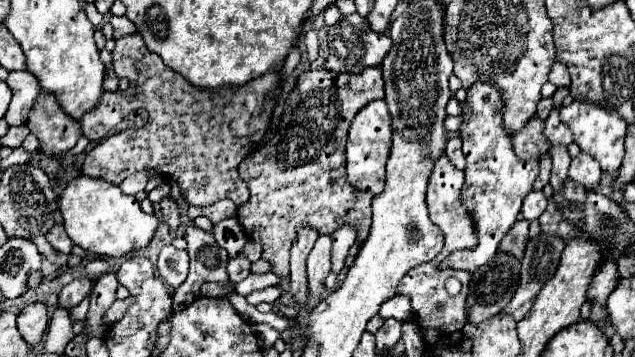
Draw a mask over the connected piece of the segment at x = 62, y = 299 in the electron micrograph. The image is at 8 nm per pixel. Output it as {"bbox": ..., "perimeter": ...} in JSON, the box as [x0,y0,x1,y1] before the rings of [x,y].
{"bbox":[59,277,93,309],"perimeter":[[[79,277],[73,279],[71,283],[67,283],[59,295],[59,305],[65,309],[73,309],[75,305],[79,305],[91,291],[93,281],[89,277]]]}

